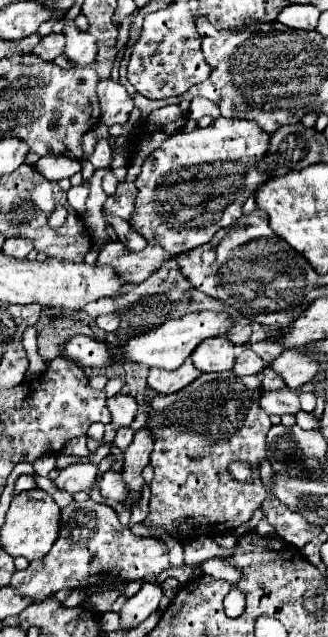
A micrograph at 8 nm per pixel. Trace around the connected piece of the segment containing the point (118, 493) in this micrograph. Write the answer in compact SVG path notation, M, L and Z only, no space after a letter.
M107 471L101 475L101 483L99 483L101 495L115 499L115 501L123 501L127 497L127 487L121 481L121 475L117 471Z

